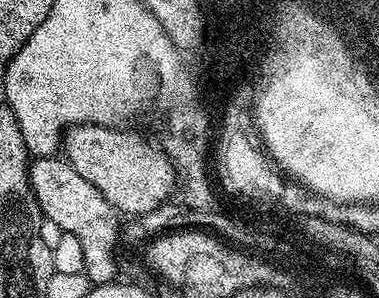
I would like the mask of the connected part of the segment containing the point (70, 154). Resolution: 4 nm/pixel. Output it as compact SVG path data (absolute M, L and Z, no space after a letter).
M69 127L62 139L62 155L75 171L82 173L82 177L86 177L86 181L90 181L90 185L94 185L106 197L106 201L110 201L110 205L114 205L125 216L141 217L150 214L152 210L168 203L173 198L172 190L175 192L178 187L177 167L164 151L159 146L149 150L131 135L117 135L96 128Z

